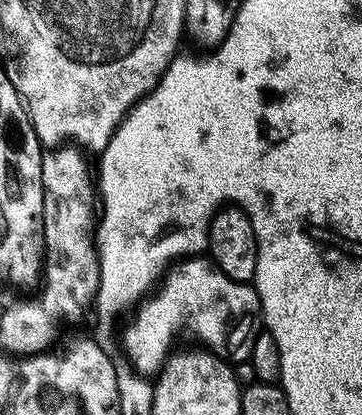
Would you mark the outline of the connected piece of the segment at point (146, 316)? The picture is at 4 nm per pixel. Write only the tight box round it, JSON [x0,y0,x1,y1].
[128,256,263,374]

